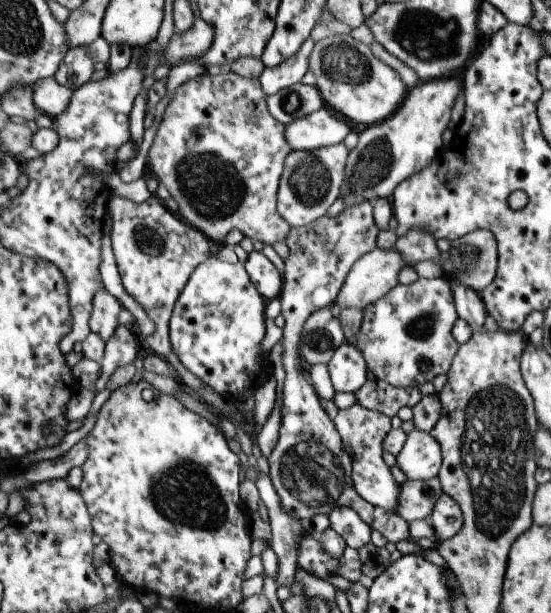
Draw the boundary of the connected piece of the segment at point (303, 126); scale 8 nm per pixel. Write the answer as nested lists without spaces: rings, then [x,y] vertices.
[[[323,105],[284,126],[283,136],[291,150],[306,151],[342,142],[349,128],[328,110]]]

